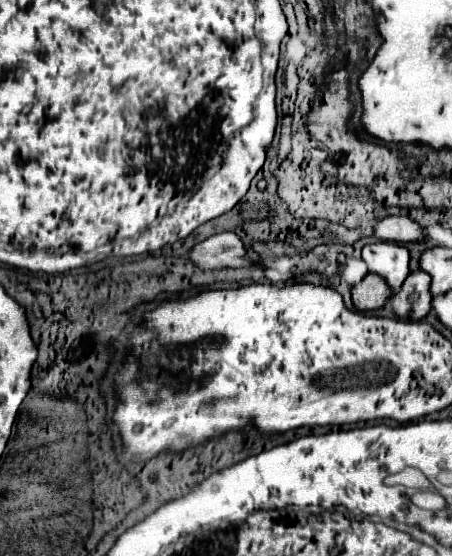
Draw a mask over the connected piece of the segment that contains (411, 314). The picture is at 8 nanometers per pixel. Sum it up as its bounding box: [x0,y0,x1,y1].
[390,272,432,320]

